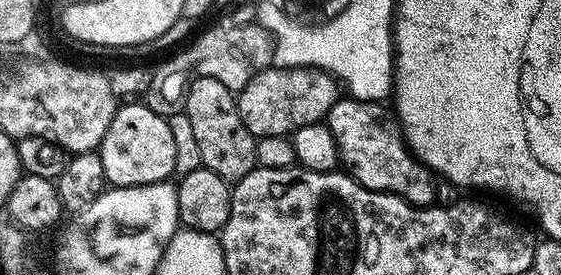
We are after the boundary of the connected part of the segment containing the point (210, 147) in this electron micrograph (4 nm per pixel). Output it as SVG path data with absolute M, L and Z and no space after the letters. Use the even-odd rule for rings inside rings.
M194 77L188 82L183 111L191 119L195 131L195 140L199 142L199 155L204 168L215 171L223 180L230 183L242 181L251 170L258 168L255 147L257 138L243 123L237 110L237 98L234 90L223 87L219 79Z

